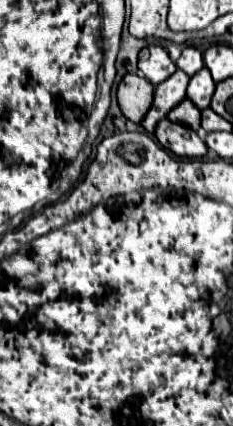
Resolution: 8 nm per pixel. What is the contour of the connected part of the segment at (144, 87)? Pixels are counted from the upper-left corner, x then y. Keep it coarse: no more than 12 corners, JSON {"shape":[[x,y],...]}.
{"shape":[[127,73],[117,87],[119,107],[133,123],[153,105],[155,87]]}

